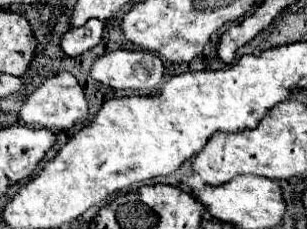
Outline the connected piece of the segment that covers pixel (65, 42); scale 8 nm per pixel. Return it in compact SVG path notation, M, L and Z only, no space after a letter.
M89 20L81 28L71 28L69 32L65 32L61 36L61 50L67 56L79 56L79 54L91 50L93 46L97 46L101 42L103 26L105 24L101 20Z

